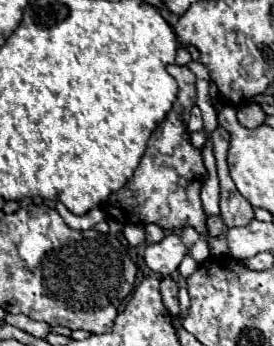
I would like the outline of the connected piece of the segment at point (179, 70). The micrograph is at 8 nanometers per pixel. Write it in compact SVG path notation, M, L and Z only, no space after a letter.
M168 65L168 73L178 81L178 99L196 99L196 77L188 67Z

